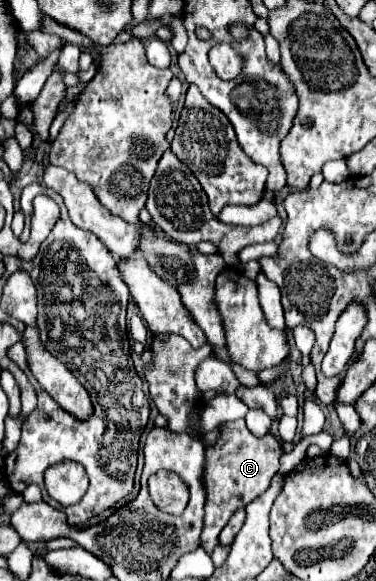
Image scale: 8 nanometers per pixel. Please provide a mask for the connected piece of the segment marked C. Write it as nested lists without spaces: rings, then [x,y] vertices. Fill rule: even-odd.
[[[235,420],[223,424],[223,432],[215,446],[207,446],[205,450],[205,488],[207,488],[207,504],[205,504],[205,528],[201,536],[201,546],[207,554],[213,552],[213,548],[219,542],[219,532],[223,530],[223,524],[231,518],[231,512],[235,508],[245,508],[255,496],[265,492],[271,484],[271,478],[279,470],[279,456],[283,454],[281,442],[267,434],[263,438],[255,438],[247,426],[245,420]]]

